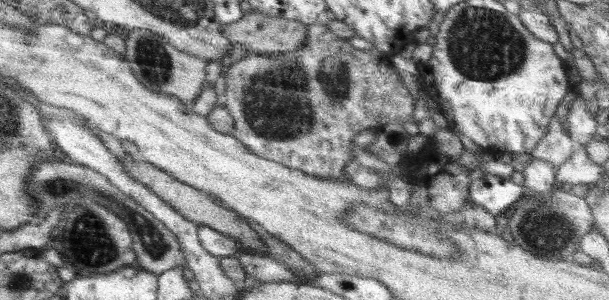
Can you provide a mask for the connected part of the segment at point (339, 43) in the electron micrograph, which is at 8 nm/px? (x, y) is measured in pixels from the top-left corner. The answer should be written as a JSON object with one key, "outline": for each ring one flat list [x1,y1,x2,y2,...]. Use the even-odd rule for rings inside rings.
{"outline":[[322,18,317,23,308,25,308,36,303,42,302,48,296,52,274,52,270,54,258,55,249,53,246,57,238,60,235,64,228,66,223,71,225,76,225,95,222,106,225,106,234,120,234,129,232,129,231,136,242,142,254,154,262,158,270,159,274,162,289,166,293,169,303,171,304,174,309,174,313,177,320,177,324,179,341,178,342,168,349,160,352,160,352,152,354,146,352,140,356,135,364,130,375,130,376,132,390,124,406,124,406,122,414,122,413,112,414,103,416,99,412,94,402,85,400,77,390,62,386,62,385,56,376,50,364,51,353,48,347,39,340,38,333,34,325,25,325,19]]}

